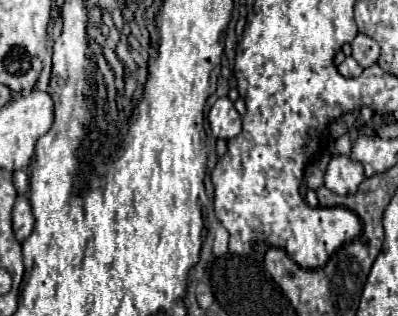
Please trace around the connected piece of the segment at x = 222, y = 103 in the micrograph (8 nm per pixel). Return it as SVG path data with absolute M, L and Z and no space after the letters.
M220 97L212 105L212 109L208 113L208 121L210 121L212 135L216 139L232 139L242 129L242 117L238 115L230 97Z

